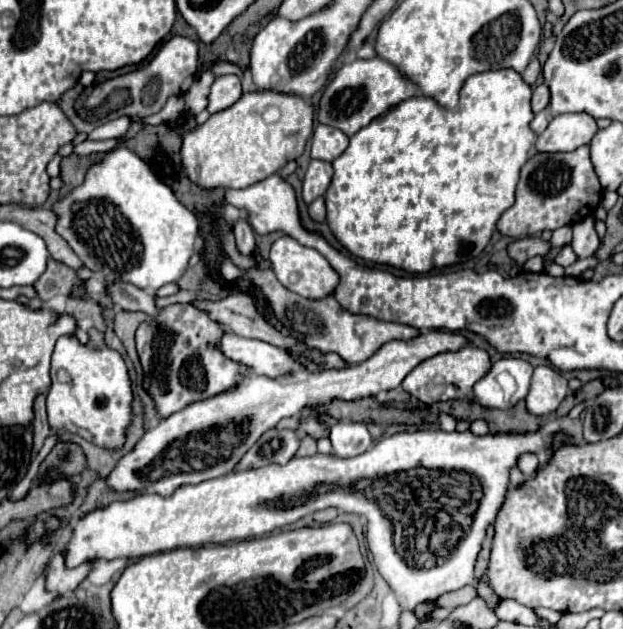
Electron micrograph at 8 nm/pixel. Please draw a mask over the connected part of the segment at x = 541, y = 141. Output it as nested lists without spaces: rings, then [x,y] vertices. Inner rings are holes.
[[[587,113],[557,115],[551,119],[549,127],[537,137],[535,151],[575,151],[581,145],[589,145],[597,131],[597,121]]]

